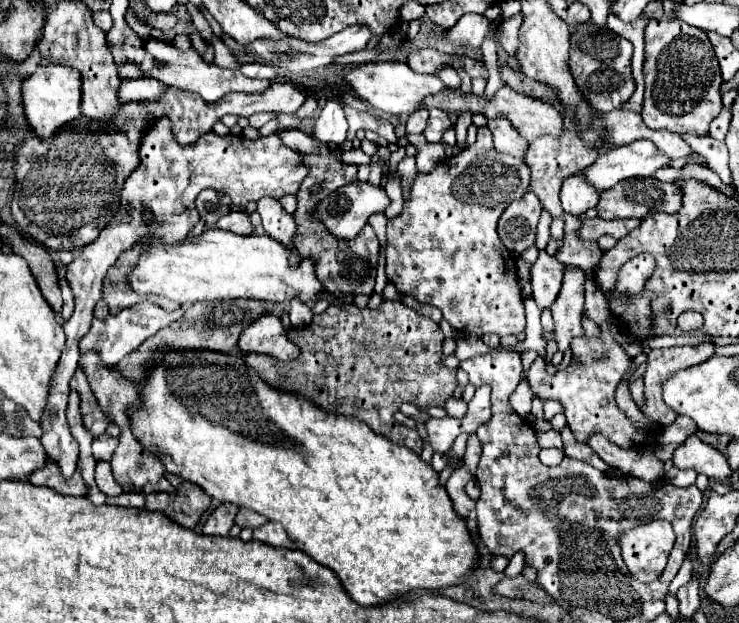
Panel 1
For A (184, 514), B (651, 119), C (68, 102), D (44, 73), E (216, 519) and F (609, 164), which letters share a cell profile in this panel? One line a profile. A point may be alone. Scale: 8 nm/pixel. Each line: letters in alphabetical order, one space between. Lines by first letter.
A
B
C D
E
F

